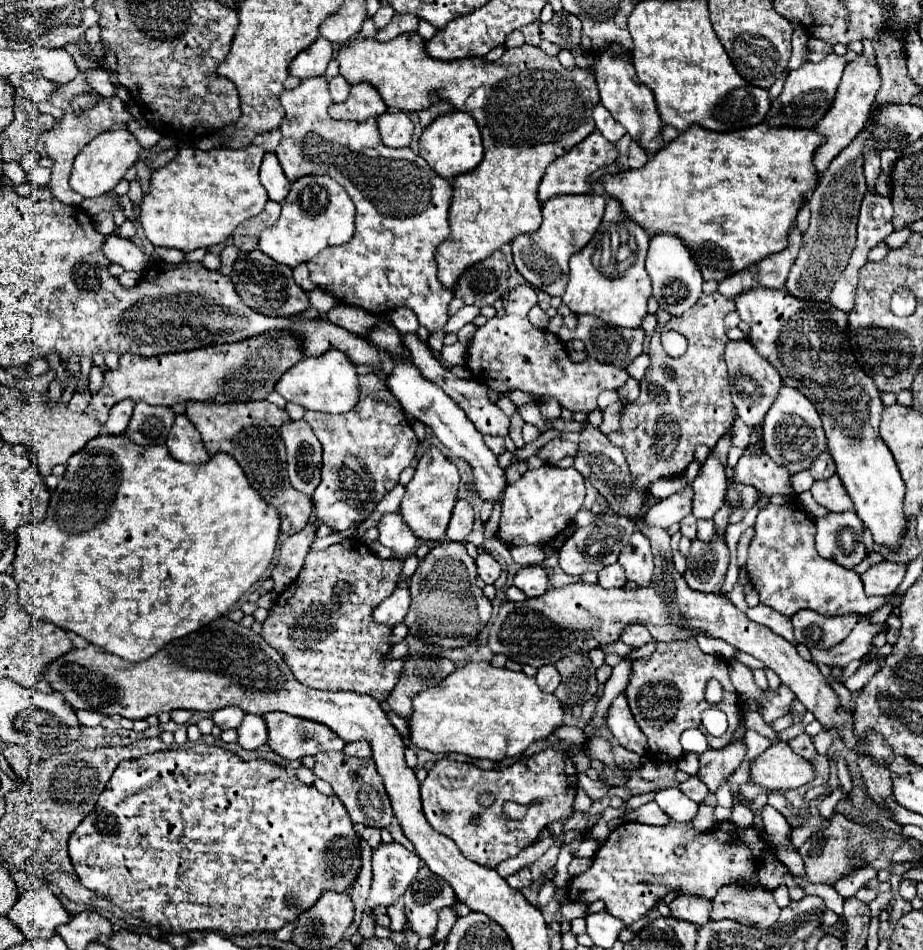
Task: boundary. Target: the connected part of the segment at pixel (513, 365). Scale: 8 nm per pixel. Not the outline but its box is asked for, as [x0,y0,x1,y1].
[465,284,629,412]

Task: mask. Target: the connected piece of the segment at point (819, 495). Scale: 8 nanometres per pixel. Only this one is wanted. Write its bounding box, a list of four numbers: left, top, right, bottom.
[811,474,853,512]

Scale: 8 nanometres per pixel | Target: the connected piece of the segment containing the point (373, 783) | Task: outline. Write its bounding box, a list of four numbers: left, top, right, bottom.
[313,752,393,828]

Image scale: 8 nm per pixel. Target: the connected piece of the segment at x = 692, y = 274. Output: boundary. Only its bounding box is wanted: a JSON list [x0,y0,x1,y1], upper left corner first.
[647,234,703,316]

